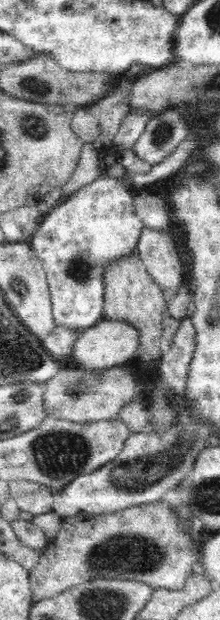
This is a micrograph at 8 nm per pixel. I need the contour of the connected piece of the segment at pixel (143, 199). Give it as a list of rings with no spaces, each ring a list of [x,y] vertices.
[[[140,193],[134,198],[134,208],[145,227],[170,232],[169,226],[174,220],[169,202],[165,198]]]

